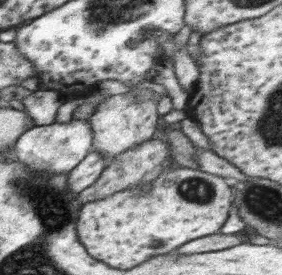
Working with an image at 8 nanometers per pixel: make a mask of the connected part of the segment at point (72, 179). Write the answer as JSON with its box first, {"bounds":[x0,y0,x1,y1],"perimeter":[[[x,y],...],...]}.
{"bounds":[67,151,107,195],"perimeter":[[[90,151],[89,155],[67,175],[67,187],[76,195],[95,184],[107,166],[106,157],[97,151]]]}

